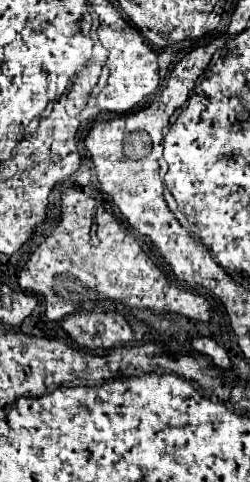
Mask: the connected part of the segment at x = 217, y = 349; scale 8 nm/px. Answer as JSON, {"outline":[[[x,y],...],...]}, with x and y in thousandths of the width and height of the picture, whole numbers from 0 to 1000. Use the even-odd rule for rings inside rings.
{"outline":[[[780,701],[780,705],[772,705],[772,722],[780,722],[788,730],[836,739],[860,759],[876,759],[876,763],[924,772],[916,739],[908,739],[908,730],[900,730],[860,705],[844,705],[844,701]]]}

